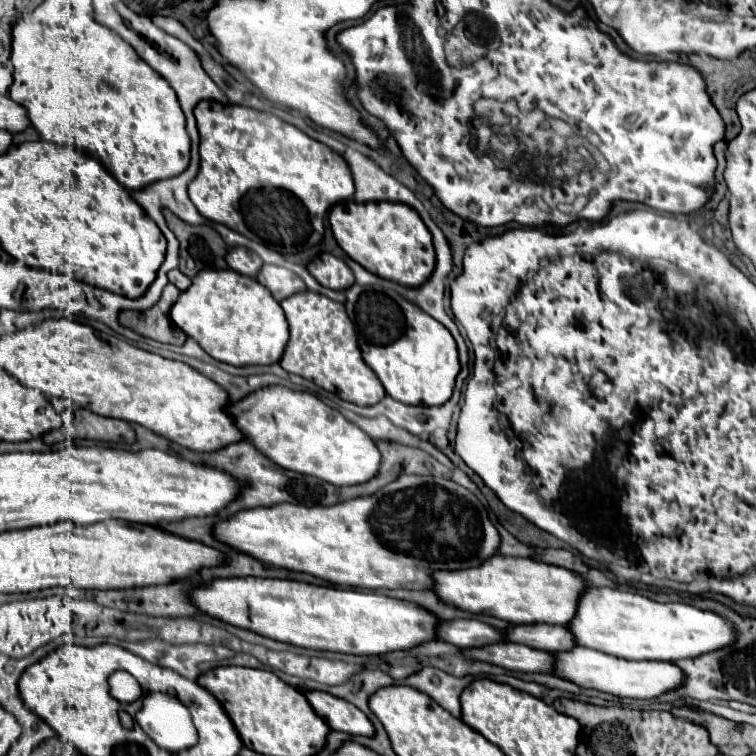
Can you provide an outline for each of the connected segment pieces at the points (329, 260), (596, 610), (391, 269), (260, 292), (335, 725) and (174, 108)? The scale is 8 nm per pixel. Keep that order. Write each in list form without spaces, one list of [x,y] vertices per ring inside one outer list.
[[[320,252],[310,264],[308,264],[308,272],[326,288],[332,290],[348,290],[354,284],[354,274],[352,270],[346,266],[344,260],[328,254],[328,252]]]
[[[588,586],[576,608],[576,616],[566,624],[578,646],[594,648],[624,660],[680,660],[694,658],[710,650],[730,646],[736,636],[728,620],[714,612],[704,612],[682,602],[660,604],[636,592]]]
[[[354,200],[336,204],[330,226],[340,248],[368,272],[402,286],[416,288],[428,280],[434,268],[434,246],[422,218],[404,204],[360,204]]]
[[[230,268],[200,272],[172,306],[170,318],[212,358],[232,366],[274,364],[288,342],[288,322],[280,304],[258,280],[240,276]]]
[[[316,690],[306,692],[306,698],[316,710],[316,714],[322,716],[332,730],[352,736],[374,736],[374,724],[354,704],[348,704],[346,700],[340,700],[338,696],[332,696],[328,692]]]
[[[18,20],[12,34],[10,60],[14,64],[14,82],[8,94],[14,102],[26,108],[40,140],[66,144],[98,156],[106,170],[128,190],[140,190],[152,182],[182,174],[188,168],[190,136],[186,132],[184,114],[178,106],[176,92],[172,92],[170,84],[156,70],[152,70],[134,52],[134,48],[116,36],[116,32],[94,20],[80,24],[80,32],[68,32],[68,28],[62,26],[46,26],[36,22],[26,24],[24,20]]]

